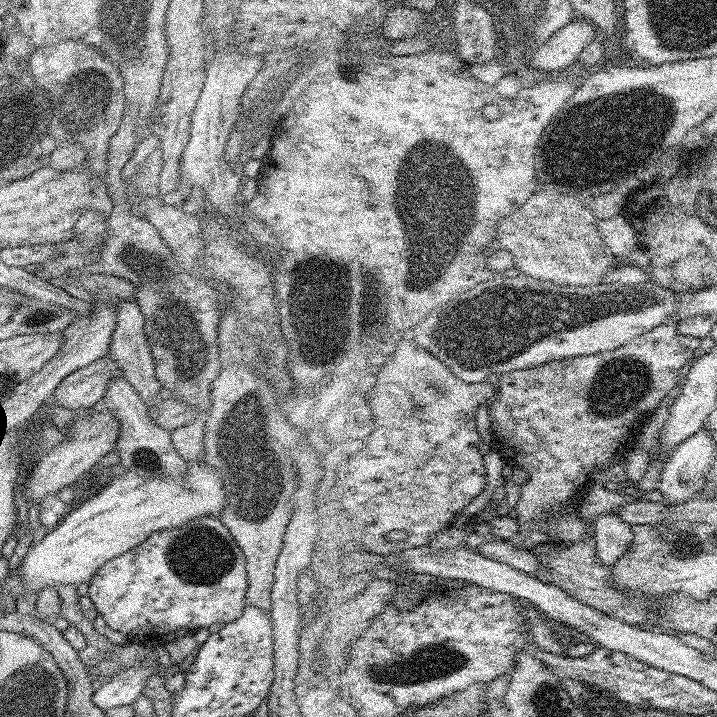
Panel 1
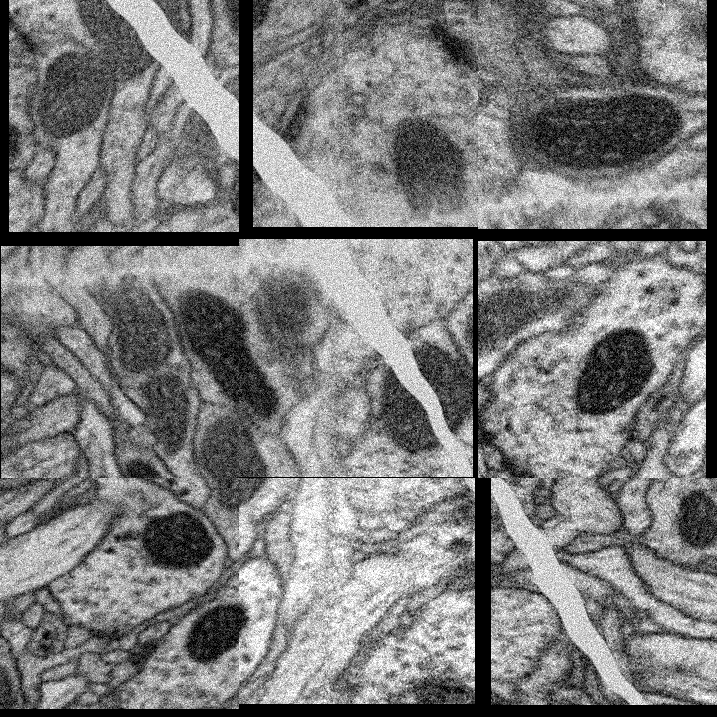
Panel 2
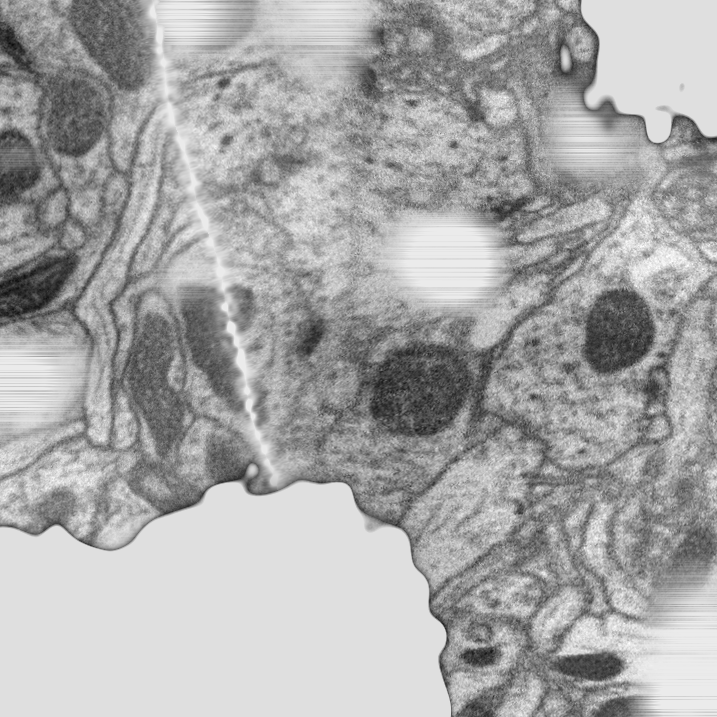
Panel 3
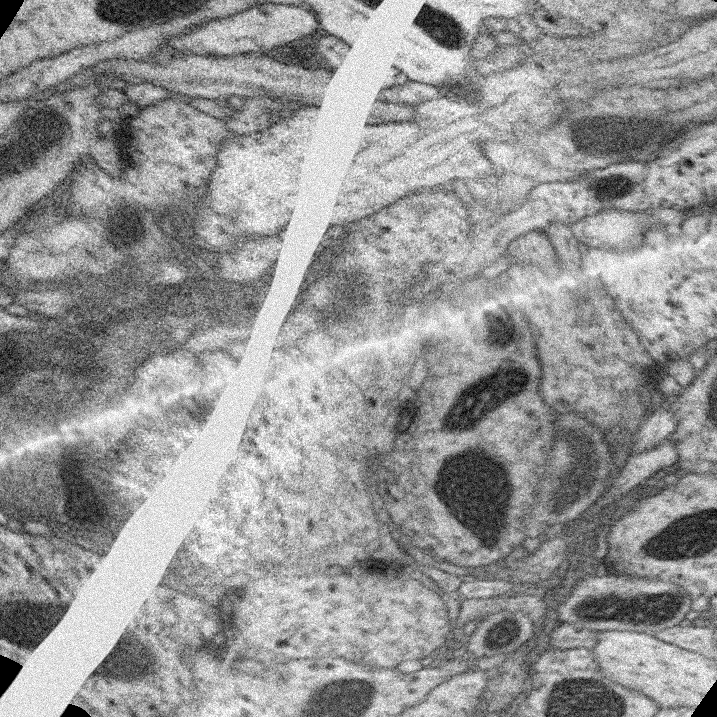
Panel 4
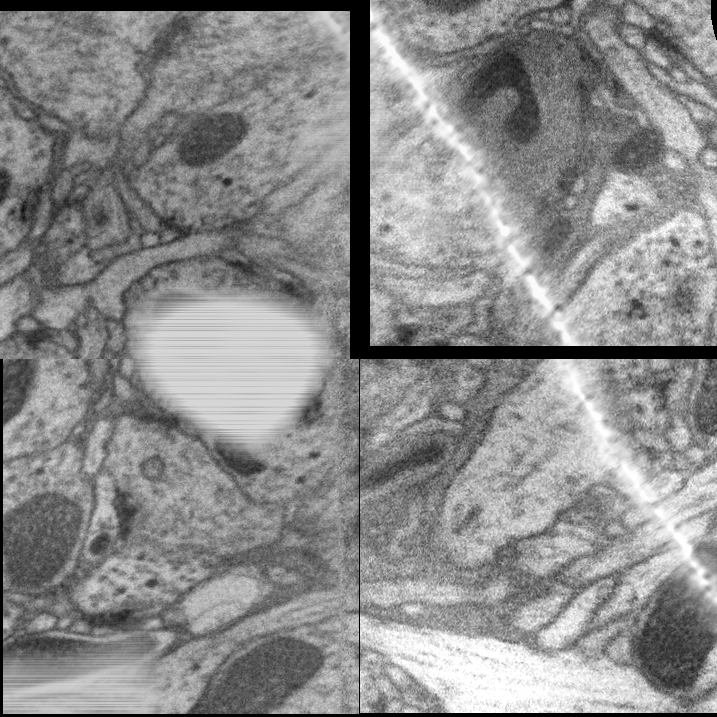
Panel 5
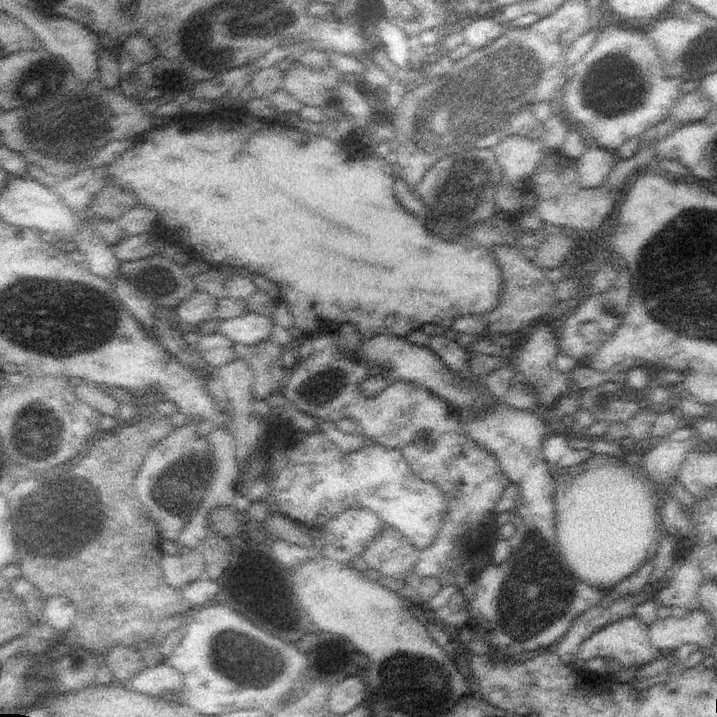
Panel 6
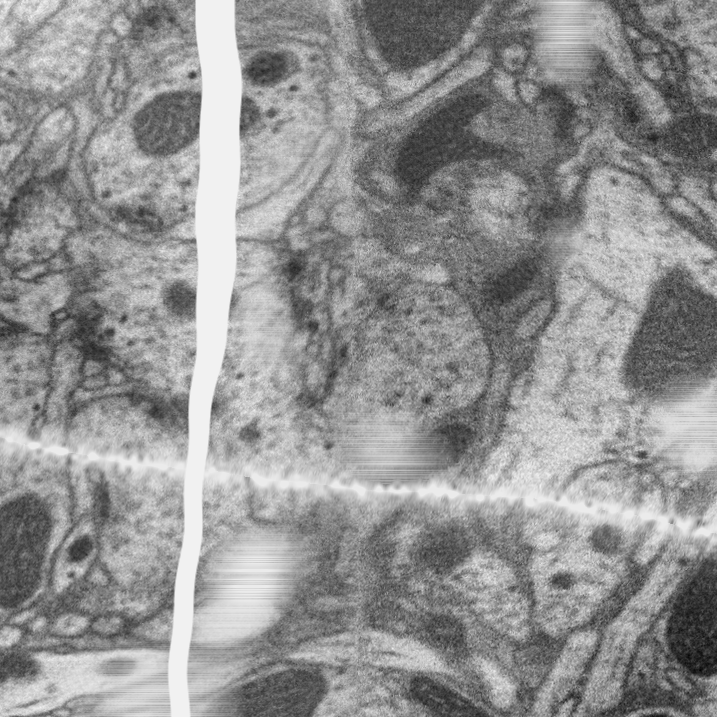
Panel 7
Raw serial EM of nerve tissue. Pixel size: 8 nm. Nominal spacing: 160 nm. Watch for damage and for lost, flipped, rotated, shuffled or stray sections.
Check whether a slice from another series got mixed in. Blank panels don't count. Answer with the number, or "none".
6

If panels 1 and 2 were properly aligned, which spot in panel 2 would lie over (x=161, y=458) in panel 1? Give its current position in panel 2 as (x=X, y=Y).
(x=156, y=467)

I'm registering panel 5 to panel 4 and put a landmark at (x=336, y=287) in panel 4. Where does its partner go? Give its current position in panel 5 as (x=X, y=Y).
(x=441, y=403)

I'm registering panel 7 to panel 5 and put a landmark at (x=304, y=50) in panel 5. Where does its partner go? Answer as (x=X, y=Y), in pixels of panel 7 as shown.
(x=302, y=35)

